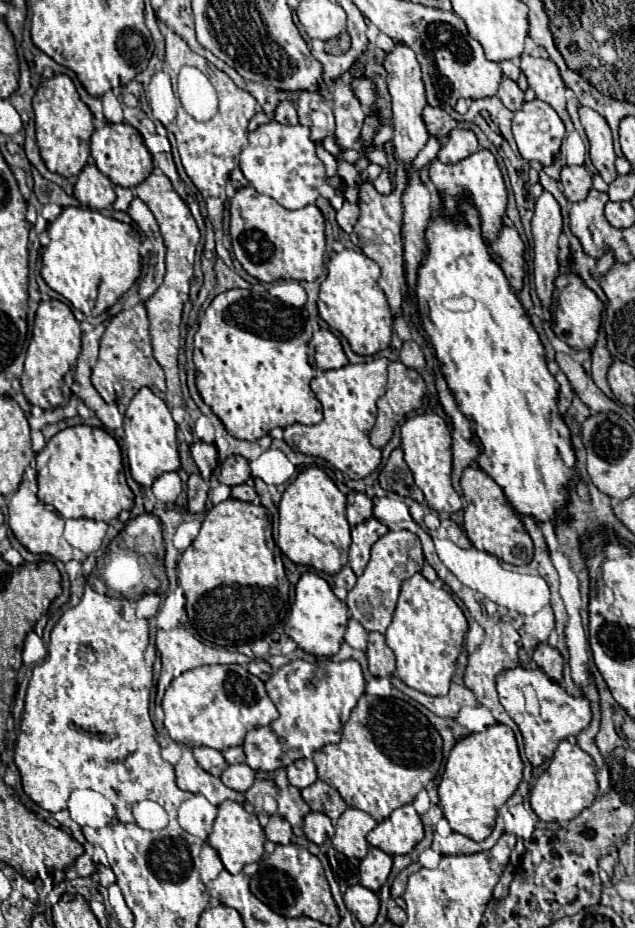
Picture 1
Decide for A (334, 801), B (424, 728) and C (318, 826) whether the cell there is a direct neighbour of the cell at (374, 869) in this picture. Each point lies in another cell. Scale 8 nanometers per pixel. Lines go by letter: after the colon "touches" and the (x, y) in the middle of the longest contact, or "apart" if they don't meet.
A: apart
B: apart
C: apart

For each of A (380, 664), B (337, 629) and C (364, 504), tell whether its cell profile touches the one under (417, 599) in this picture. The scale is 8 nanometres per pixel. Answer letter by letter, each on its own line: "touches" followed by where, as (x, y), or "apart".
A: touches (392, 651)
B: apart
C: apart

